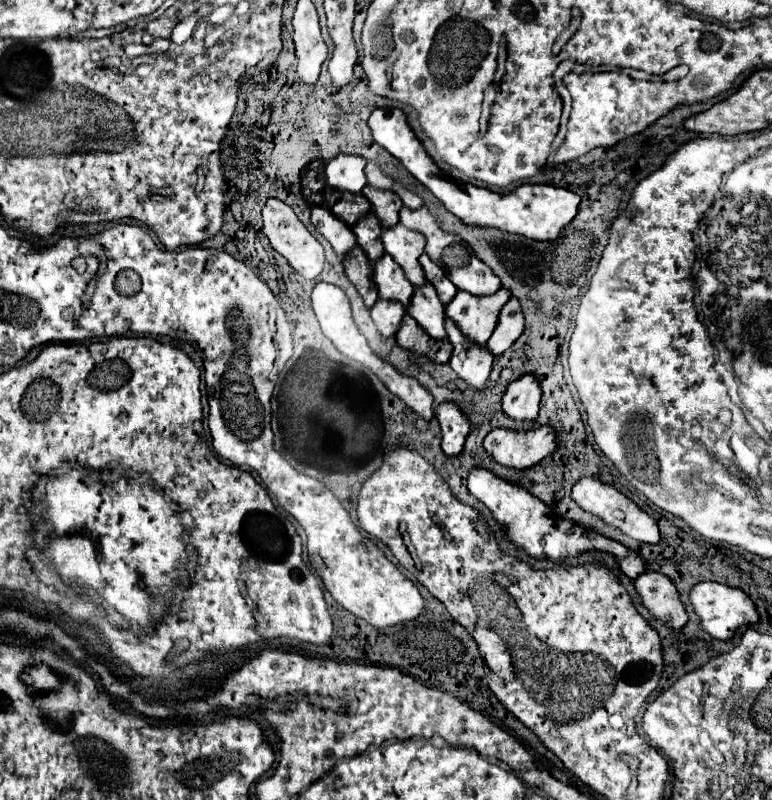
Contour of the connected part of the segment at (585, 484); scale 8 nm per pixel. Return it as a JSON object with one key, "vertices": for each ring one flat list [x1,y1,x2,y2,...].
{"vertices":[[581,478,579,482,575,482,573,490,571,490,571,498,589,514,595,514,597,518,601,518,605,524,621,530,623,534,631,536,637,542,643,544,657,544,659,542,659,528,655,524,655,520,645,514,637,504,633,504,629,498,625,498,621,492,617,492,611,484,605,484,597,478]]}

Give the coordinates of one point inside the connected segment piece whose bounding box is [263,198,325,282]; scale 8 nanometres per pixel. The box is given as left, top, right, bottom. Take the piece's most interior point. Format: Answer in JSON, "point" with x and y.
{"point":[288,236]}

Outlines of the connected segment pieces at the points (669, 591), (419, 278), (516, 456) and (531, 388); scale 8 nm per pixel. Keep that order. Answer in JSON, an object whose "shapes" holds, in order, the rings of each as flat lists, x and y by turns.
{"shapes":[[[643,572,635,580,635,590,641,598,641,604,667,628,681,630,687,624,685,608,667,576,659,572]],[[397,224,383,232,381,236,385,252,403,268,405,278,413,284,413,288,419,288,425,284,423,268,419,264,419,256,425,248,425,238,419,232,407,230,403,224]],[[547,426,529,432,495,428,485,436,483,444,487,454,501,466,525,470,555,450,555,432]],[[529,374,521,376,519,380,511,382,503,396,503,412,521,422,533,422,539,414,539,400,541,400,541,388,537,380]]]}

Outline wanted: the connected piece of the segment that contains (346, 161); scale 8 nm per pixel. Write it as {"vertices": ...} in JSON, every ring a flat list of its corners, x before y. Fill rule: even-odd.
{"vertices":[[337,156,333,158,327,168,325,176,331,188,351,192,351,194,361,194,365,182,365,160,359,156]]}

